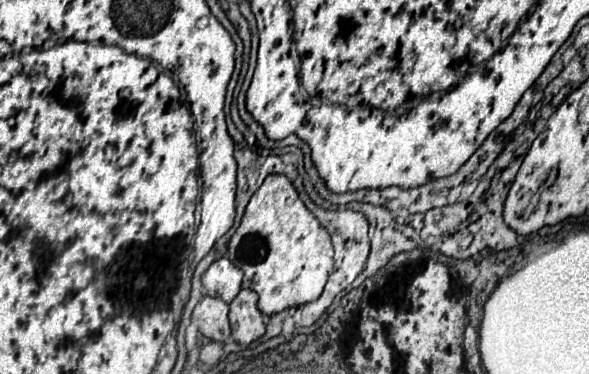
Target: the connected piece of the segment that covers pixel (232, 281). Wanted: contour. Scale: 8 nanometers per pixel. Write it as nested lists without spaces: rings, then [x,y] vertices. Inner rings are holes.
[[[224,256],[212,262],[212,266],[206,270],[202,276],[202,286],[208,296],[222,298],[226,304],[230,304],[242,288],[242,272]]]

